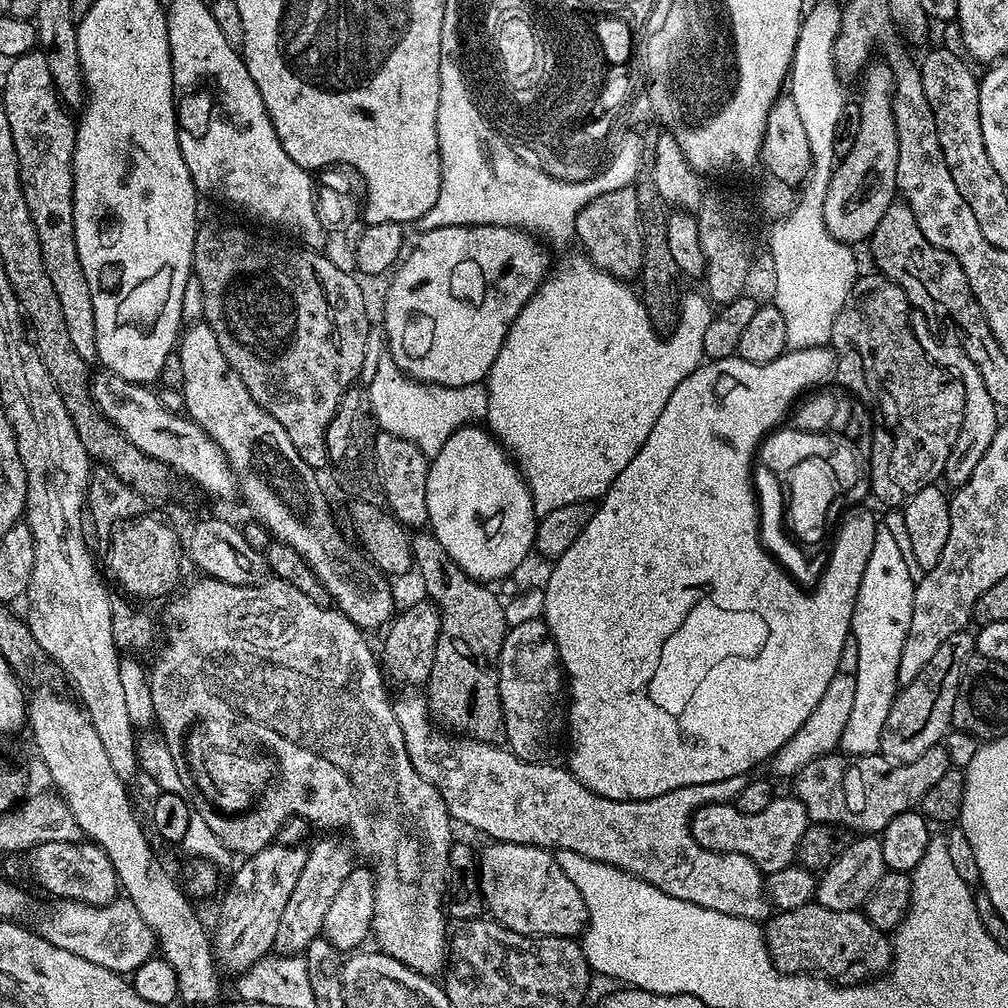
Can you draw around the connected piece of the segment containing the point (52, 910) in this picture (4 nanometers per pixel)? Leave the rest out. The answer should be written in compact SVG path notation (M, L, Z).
M117 898L102 906L57 899L41 914L34 928L42 938L46 938L46 942L54 942L54 946L62 946L62 950L70 950L70 954L94 962L94 966L106 966L106 970L111 972L131 974L154 955L150 926L146 926L142 914L138 914L127 898Z

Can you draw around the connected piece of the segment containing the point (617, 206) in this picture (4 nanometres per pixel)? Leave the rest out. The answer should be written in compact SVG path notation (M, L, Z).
M631 187L598 194L576 215L575 239L584 247L583 255L600 271L616 280L632 282L640 275L642 266L642 230L638 214L638 198Z

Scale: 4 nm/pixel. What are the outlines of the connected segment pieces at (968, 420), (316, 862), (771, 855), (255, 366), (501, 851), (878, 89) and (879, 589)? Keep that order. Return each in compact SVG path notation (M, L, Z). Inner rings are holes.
M912 312L912 333L918 338L922 350L927 356L932 357L937 364L955 373L962 382L966 394L962 426L958 430L958 438L954 438L950 458L946 458L946 466L942 477L945 485L952 484L953 489L958 489L970 478L970 474L974 474L974 469L978 466L979 460L982 459L982 454L986 454L986 450L990 450L990 442L994 442L994 434L996 429L1000 427L1002 420L1001 417L996 417L998 409L994 398L990 398L990 394L986 390L986 382L982 382L982 374L978 374L976 367L970 362L970 358L966 358L963 350L956 350L956 353L952 353L950 349L936 344L935 334L928 332L928 323L930 323L930 320L925 313Z
M320 840L308 848L306 866L302 875L286 902L282 919L278 921L278 934L274 937L274 949L282 956L298 956L303 954L306 946L314 942L324 931L324 919L330 902L334 902L338 890L342 890L342 882L350 878L354 867L354 852L347 843L340 840Z
M795 795L775 797L759 814L742 814L735 803L707 804L692 815L692 837L698 846L711 852L742 854L767 874L782 870L796 860L802 834L810 821L806 806Z
M212 224L209 228L197 227L192 270L194 278L202 286L204 299L203 319L214 330L226 362L242 378L246 390L275 420L282 422L282 430L290 434L294 450L309 466L323 464L324 427L332 415L333 405L344 386L356 375L364 346L364 308L361 307L362 292L353 273L338 270L319 251L307 246L294 248L287 243L283 248L268 248L252 236L244 236L244 226L227 228ZM326 292L334 292L334 316L342 316L342 302L346 298L346 332L334 330Z
M492 842L489 848L478 856L478 879L480 895L483 903L492 913L491 919L511 931L526 936L568 936L579 937L588 923L588 912L584 908L582 894L578 894L578 886L562 874L556 864L553 853L547 848L539 848L533 844L506 844Z
M876 68L863 77L864 93L858 99L860 121L854 146L850 154L839 157L832 169L832 177L824 199L824 221L838 242L857 246L874 234L882 214L898 196L896 171L898 170L898 142L896 141L896 123L892 113L894 76L891 71Z
M884 524L877 525L873 549L859 583L854 614L851 615L851 637L858 646L858 668L854 673L855 688L853 709L849 721L842 730L840 748L845 755L875 755L880 748L882 727L889 717L890 706L898 691L898 664L902 648L909 636L915 579L907 553L892 532Z

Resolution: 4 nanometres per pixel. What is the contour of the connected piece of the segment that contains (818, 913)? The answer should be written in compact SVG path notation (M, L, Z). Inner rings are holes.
M813 902L806 906L798 906L798 910L777 911L767 921L764 928L764 941L768 947L768 958L779 972L815 974L821 978L835 978L844 986L867 982L875 977L883 976L892 966L891 939L885 933L880 932L878 926L871 924L868 917L860 910L855 912L826 910L826 906Z

